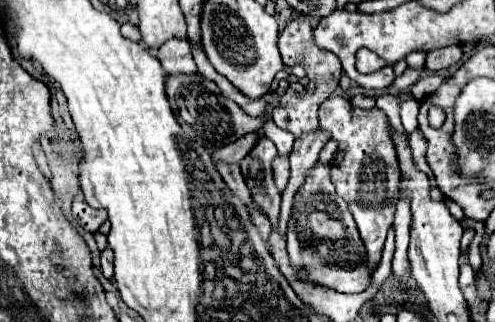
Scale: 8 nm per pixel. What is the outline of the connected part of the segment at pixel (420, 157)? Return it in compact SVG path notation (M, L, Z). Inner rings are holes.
M419 128L409 135L409 145L412 151L415 167L419 171L422 171L428 175L430 181L432 182L432 187L438 187L434 175L426 162L426 151L428 144Z

